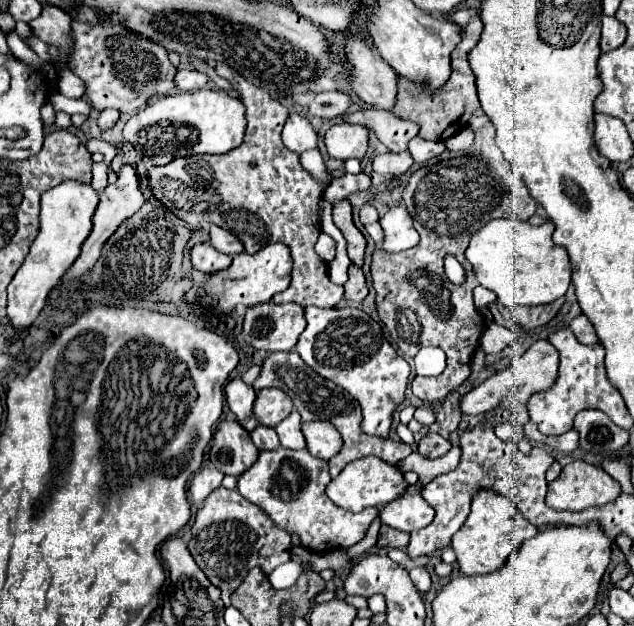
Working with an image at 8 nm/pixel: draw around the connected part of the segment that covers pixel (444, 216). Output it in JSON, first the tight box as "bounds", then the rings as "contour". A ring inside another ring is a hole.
{"bounds":[371,153,537,403],"contour":[[[477,153],[453,157],[447,161],[437,161],[433,165],[425,165],[425,167],[417,169],[411,175],[411,179],[403,191],[403,203],[405,203],[405,209],[409,211],[409,215],[413,217],[413,225],[421,239],[419,239],[419,245],[415,245],[413,249],[401,251],[401,253],[383,253],[383,251],[373,253],[371,277],[373,277],[373,287],[377,291],[377,313],[379,313],[381,321],[385,323],[385,327],[389,329],[391,339],[397,343],[397,347],[403,355],[414,357],[421,347],[427,347],[427,345],[441,347],[447,353],[447,367],[439,377],[415,377],[411,383],[413,393],[421,401],[441,403],[449,391],[455,391],[471,375],[469,363],[471,363],[473,353],[479,347],[479,335],[485,329],[483,315],[473,305],[473,289],[479,283],[475,281],[471,263],[463,255],[469,245],[469,239],[487,221],[497,219],[497,217],[527,221],[535,213],[537,203],[529,195],[527,187],[523,185],[523,179],[519,177],[519,173],[515,169],[511,169],[509,165],[503,165],[499,161],[487,159],[483,155],[477,155]],[[447,255],[457,257],[457,261],[465,269],[465,281],[461,285],[453,285],[445,275],[443,261]]]}

